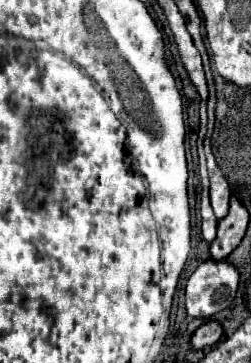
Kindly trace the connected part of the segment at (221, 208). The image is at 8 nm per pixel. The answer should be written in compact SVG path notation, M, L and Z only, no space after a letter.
M205 142L205 156L207 156L207 172L209 172L209 180L211 180L211 190L209 190L211 192L211 206L213 206L217 220L221 220L229 210L231 190L229 190L229 182L225 180L221 168L217 166L217 162L213 158L209 142Z

